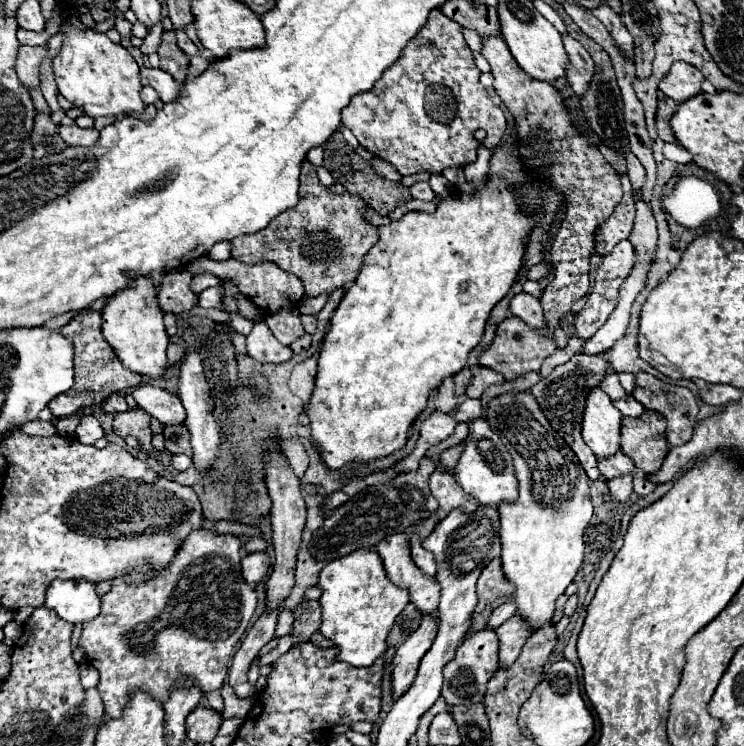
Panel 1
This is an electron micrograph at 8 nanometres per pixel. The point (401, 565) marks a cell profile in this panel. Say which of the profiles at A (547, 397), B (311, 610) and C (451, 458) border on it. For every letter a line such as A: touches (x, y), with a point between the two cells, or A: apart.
A: apart
B: apart
C: apart

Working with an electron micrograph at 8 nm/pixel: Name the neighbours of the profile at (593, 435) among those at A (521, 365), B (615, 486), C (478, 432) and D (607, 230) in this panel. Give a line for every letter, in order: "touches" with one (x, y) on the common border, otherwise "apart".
A: apart
B: apart
C: apart
D: apart

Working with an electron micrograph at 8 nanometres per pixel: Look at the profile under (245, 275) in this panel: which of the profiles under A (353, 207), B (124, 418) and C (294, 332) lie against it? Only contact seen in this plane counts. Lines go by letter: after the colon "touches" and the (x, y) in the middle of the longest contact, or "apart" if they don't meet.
A: touches (274, 264)
B: apart
C: touches (279, 309)

